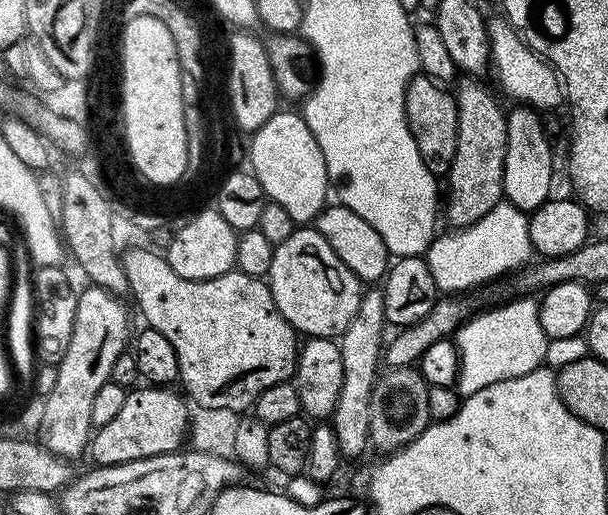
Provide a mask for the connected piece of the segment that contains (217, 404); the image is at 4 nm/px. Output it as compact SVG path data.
M132 248L125 249L122 254L123 266L126 274L126 280L129 281L129 288L131 290L130 298L136 301L136 306L140 309L140 314L145 318L147 325L153 330L162 332L162 336L166 336L166 340L170 340L170 345L174 347L174 353L178 355L178 368L180 369L180 376L178 379L179 385L182 387L183 393L197 407L202 409L210 408L224 408L232 409L237 412L244 412L247 408L255 407L258 396L262 392L266 392L266 388L270 388L273 384L282 384L289 381L296 373L296 358L300 355L300 346L298 339L298 332L294 327L285 320L282 312L278 312L278 304L274 304L274 296L272 295L272 287L268 285L263 278L255 278L254 276L246 276L238 269L227 270L222 276L214 276L206 280L190 280L178 276L178 272L174 272L170 268L167 257L163 253L157 252L155 249L147 250L146 248Z

